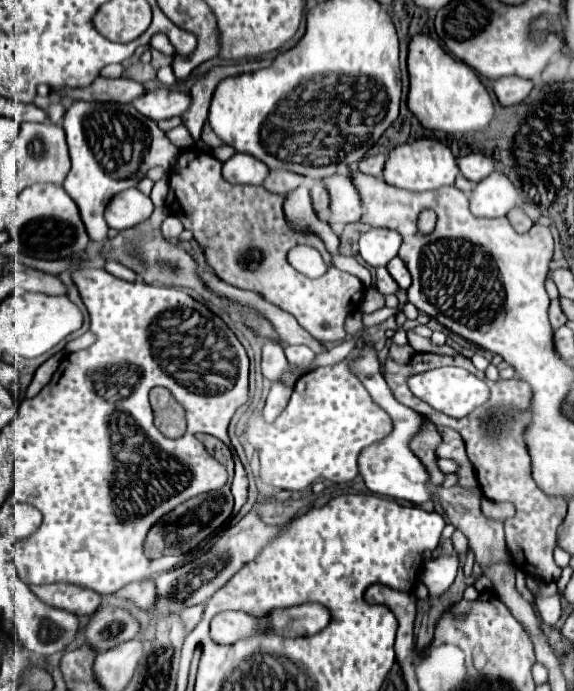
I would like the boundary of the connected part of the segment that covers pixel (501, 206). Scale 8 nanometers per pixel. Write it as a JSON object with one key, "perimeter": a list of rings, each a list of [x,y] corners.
{"perimeter":[[[490,173],[470,193],[470,211],[476,217],[502,217],[518,201],[518,191],[504,173]]]}

